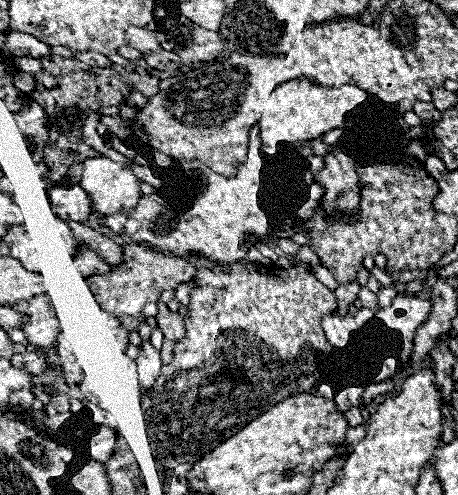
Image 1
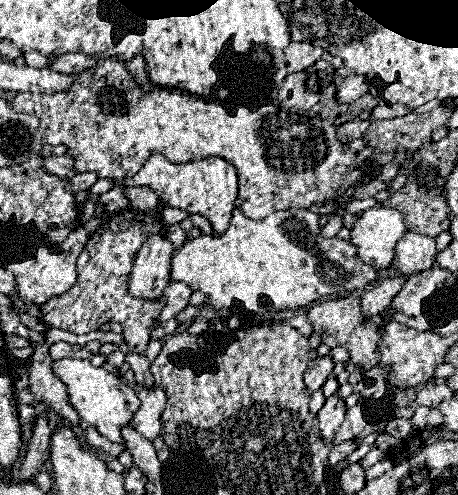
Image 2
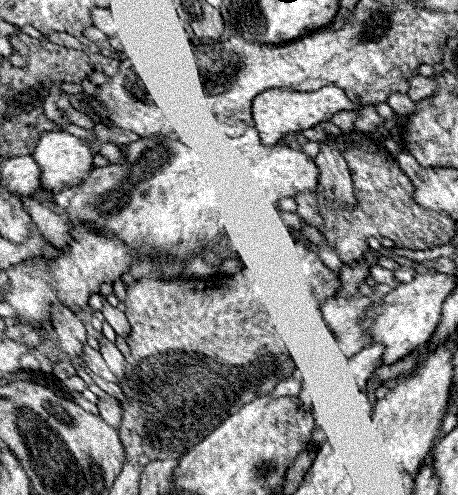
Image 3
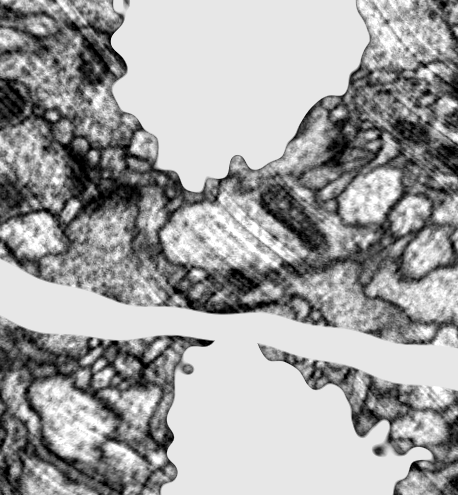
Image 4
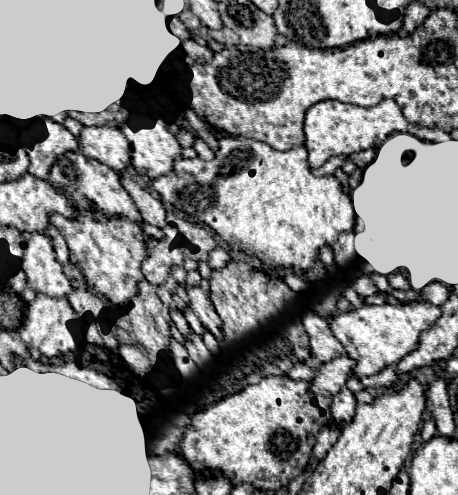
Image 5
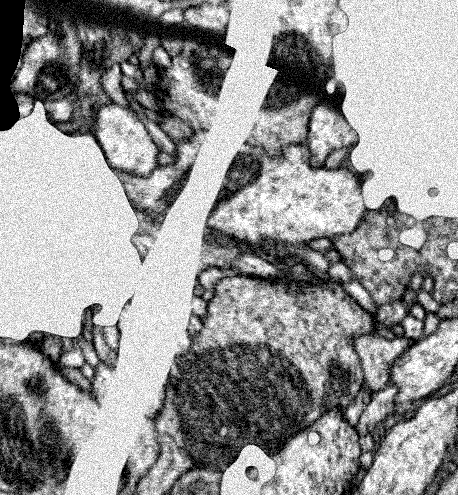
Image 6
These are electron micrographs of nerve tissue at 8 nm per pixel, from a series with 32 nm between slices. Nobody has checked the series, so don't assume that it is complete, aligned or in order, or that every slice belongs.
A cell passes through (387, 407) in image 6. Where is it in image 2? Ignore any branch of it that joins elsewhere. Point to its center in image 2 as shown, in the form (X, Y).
(146, 460)

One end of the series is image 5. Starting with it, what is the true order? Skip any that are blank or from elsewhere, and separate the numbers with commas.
5, 2, 3, 1, 4, 6

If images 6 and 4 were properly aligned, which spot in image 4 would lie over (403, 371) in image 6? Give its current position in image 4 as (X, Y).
(98, 425)

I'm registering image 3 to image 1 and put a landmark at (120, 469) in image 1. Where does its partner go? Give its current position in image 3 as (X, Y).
(129, 432)

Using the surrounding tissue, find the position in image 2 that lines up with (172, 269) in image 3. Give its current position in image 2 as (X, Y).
(260, 319)

